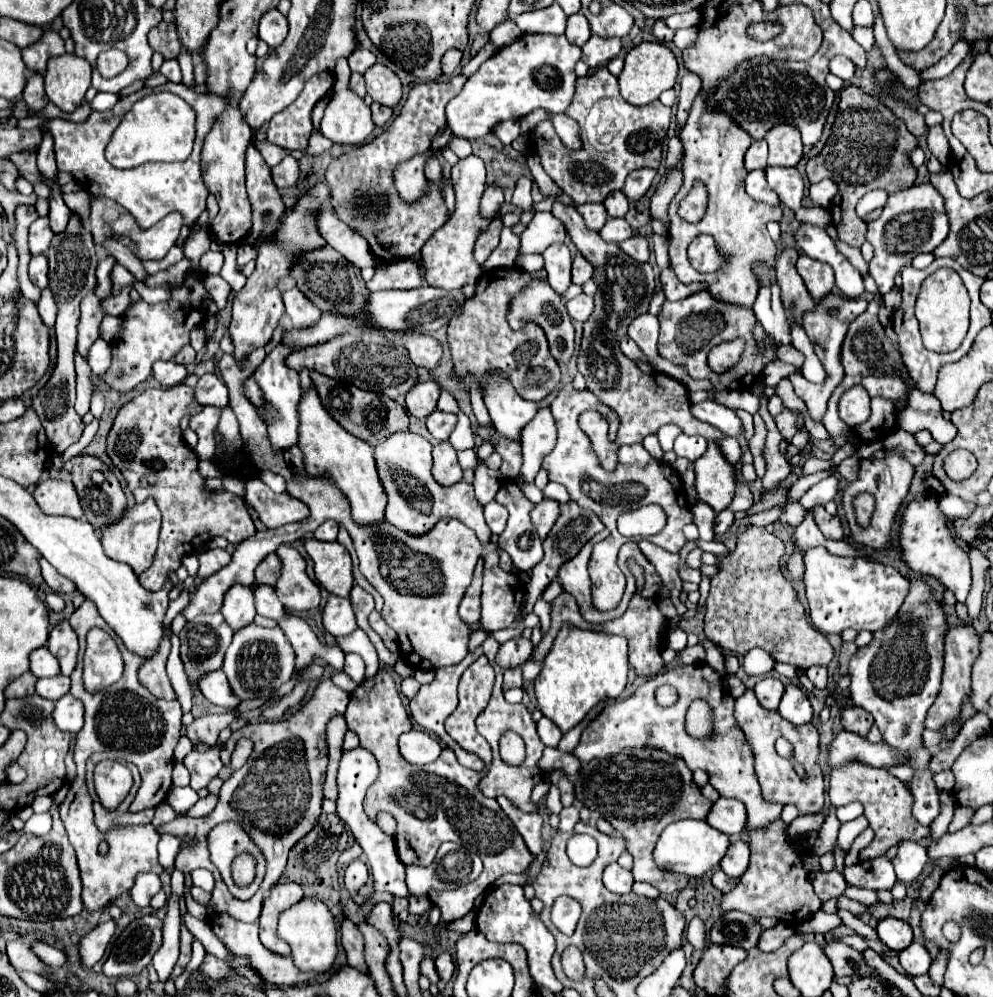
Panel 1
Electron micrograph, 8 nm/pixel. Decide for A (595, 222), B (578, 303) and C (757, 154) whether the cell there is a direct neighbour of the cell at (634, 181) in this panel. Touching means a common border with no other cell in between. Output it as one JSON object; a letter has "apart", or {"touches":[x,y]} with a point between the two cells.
{"A":"apart","B":"apart","C":"apart"}

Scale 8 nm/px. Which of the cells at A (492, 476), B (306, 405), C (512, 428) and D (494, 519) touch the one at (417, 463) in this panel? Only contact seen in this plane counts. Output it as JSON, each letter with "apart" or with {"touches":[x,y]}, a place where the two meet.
{"A":{"touches":[475,496]},"B":{"touches":[379,480]},"C":"apart","D":{"touches":[485,521]}}

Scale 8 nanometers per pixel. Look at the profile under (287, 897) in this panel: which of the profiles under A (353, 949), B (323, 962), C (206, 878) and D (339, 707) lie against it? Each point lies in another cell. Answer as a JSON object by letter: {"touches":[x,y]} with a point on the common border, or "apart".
{"A":"apart","B":{"touches":[277,925]},"C":"apart","D":{"touches":[263,901]}}

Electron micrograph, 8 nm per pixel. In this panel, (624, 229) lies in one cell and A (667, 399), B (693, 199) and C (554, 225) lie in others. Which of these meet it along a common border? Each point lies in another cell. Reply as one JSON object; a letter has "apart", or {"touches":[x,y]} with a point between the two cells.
{"A":{"touches":[604,239]},"B":"apart","C":"apart"}

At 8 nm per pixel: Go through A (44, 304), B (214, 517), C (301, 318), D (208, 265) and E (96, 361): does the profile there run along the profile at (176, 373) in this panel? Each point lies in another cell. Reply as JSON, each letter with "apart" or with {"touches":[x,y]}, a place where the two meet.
{"A":"apart","B":{"touches":[171,386]},"C":"apart","D":"apart","E":"apart"}

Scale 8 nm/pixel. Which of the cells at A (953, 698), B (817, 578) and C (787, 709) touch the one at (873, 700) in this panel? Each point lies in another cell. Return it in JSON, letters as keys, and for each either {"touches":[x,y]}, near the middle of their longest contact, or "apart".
{"A":{"touches":[941,678]},"B":{"touches":[897,611]},"C":"apart"}

